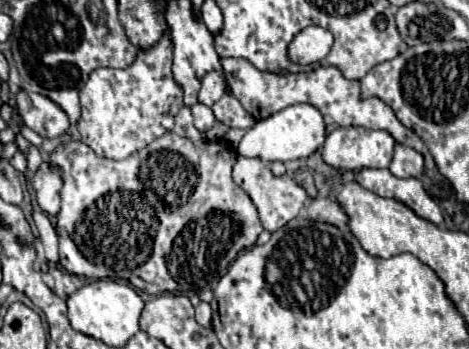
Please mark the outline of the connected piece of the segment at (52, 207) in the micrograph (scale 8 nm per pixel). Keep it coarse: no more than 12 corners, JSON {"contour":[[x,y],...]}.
{"contour":[[47,162],[33,174],[43,212],[59,214],[59,170]]}

